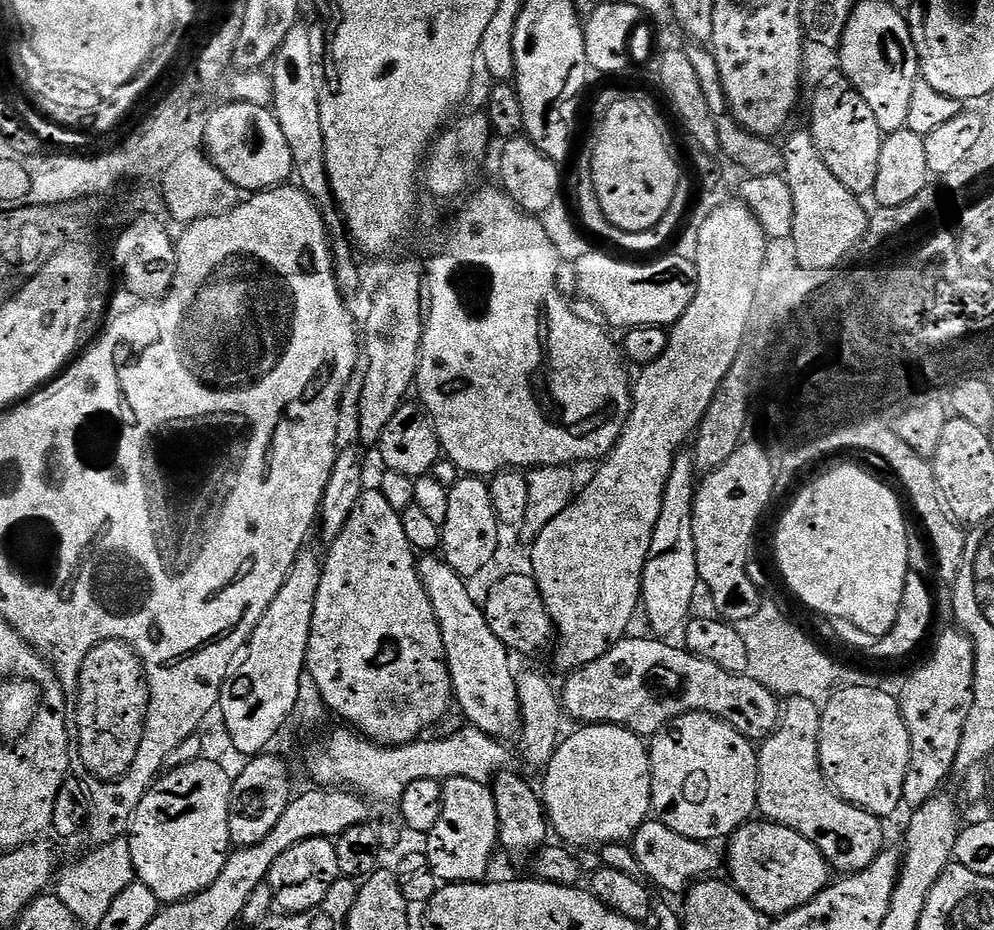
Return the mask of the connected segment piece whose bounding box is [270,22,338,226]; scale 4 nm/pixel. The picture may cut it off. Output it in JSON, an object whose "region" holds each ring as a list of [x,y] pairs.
{"region":[[[298,22],[286,34],[286,42],[282,42],[276,51],[276,58],[270,65],[272,78],[271,110],[278,118],[278,126],[282,126],[282,134],[290,145],[290,158],[295,183],[300,191],[305,192],[323,213],[325,225],[332,226],[338,220],[333,211],[334,197],[328,185],[326,170],[326,138],[322,126],[322,110],[320,109],[321,81],[318,79],[318,60],[316,64],[316,44],[312,41],[312,32]]]}

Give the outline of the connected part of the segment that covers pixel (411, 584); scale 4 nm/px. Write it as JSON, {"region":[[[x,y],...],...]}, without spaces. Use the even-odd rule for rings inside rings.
{"region":[[[365,490],[358,498],[358,506],[350,514],[346,526],[342,526],[342,534],[327,549],[323,557],[324,573],[318,586],[318,598],[314,602],[314,618],[310,630],[310,642],[308,643],[308,659],[306,671],[314,676],[315,685],[324,699],[325,709],[336,716],[341,716],[345,725],[351,726],[357,733],[371,738],[375,743],[383,746],[410,744],[421,739],[427,728],[432,728],[454,704],[452,695],[452,679],[448,673],[448,662],[444,659],[444,647],[442,646],[442,634],[438,626],[438,618],[434,618],[434,606],[422,586],[422,578],[418,567],[418,556],[406,542],[406,533],[402,531],[400,513],[382,498],[378,490]]]}

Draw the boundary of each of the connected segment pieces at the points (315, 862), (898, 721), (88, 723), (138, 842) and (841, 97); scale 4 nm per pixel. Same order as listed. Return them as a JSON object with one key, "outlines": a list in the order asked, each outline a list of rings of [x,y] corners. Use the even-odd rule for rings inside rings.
{"outlines":[[[[331,839],[307,840],[286,850],[272,863],[267,883],[272,888],[272,899],[277,909],[285,913],[308,912],[326,898],[326,894],[341,879],[336,846]]],[[[846,689],[835,693],[820,713],[820,768],[824,777],[843,800],[870,814],[887,818],[904,804],[904,783],[910,766],[911,736],[908,733],[899,699],[874,689]]],[[[103,640],[78,665],[72,724],[83,766],[100,782],[119,780],[128,772],[141,745],[148,711],[148,688],[136,653],[124,641]],[[112,658],[112,676],[100,676],[100,660]]],[[[201,758],[186,766],[165,771],[138,802],[132,815],[132,822],[126,833],[133,859],[135,879],[144,884],[165,905],[189,900],[204,892],[218,878],[230,855],[232,835],[230,834],[230,794],[233,777],[220,764],[209,758]]],[[[833,70],[820,80],[812,96],[812,125],[810,131],[822,162],[830,166],[830,174],[855,196],[867,197],[878,178],[878,154],[882,154],[884,136],[874,118],[874,110],[866,106],[866,98],[854,90],[843,72]]]]}

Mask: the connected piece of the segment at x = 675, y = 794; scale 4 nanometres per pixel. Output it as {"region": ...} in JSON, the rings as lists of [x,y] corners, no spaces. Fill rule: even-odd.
{"region":[[[687,712],[674,718],[661,732],[657,732],[655,736],[651,737],[648,761],[652,764],[652,812],[655,819],[660,820],[670,830],[691,840],[716,842],[712,840],[722,839],[721,841],[723,841],[725,838],[731,837],[733,832],[737,832],[743,824],[749,823],[753,819],[754,813],[757,811],[756,799],[758,798],[758,748],[753,741],[746,739],[741,732],[734,730],[734,726],[730,726],[726,721],[705,712]]]}

